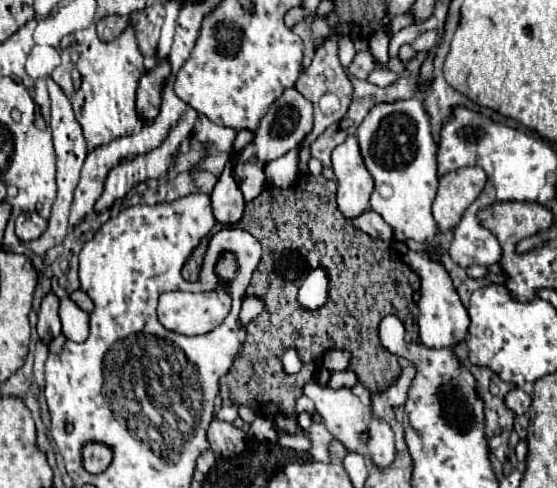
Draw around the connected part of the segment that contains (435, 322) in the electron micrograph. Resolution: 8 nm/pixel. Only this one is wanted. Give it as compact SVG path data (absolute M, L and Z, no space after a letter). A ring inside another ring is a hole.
M409 250L403 256L403 262L421 276L421 300L419 300L419 338L425 346L429 348L445 348L445 346L455 346L467 336L467 326L469 326L469 314L465 306L461 304L451 278L447 276L443 264L437 258L437 252L413 252Z

